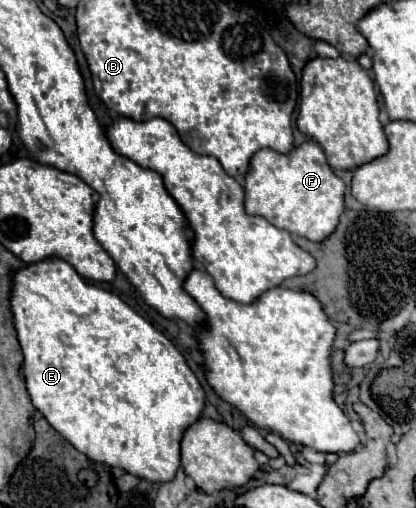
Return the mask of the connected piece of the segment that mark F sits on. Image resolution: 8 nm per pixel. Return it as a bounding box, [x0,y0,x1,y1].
[244,141,344,241]

